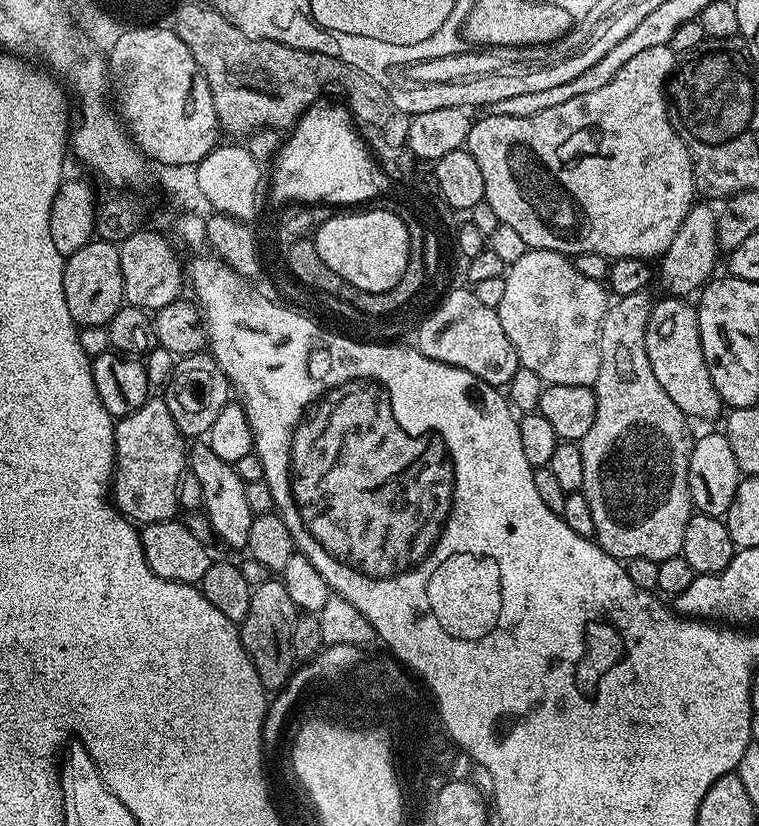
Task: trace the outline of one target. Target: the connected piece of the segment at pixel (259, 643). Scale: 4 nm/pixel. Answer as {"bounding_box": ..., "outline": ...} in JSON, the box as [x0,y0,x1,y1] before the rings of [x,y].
{"bounding_box":[240,578,298,694],"outline":[[[269,578],[266,582],[255,585],[250,598],[250,610],[240,625],[242,646],[254,662],[254,670],[258,670],[258,678],[262,686],[272,694],[286,686],[298,661],[292,643],[294,642],[294,622],[298,609],[290,602],[290,594],[286,594],[286,586],[279,579]]]}

